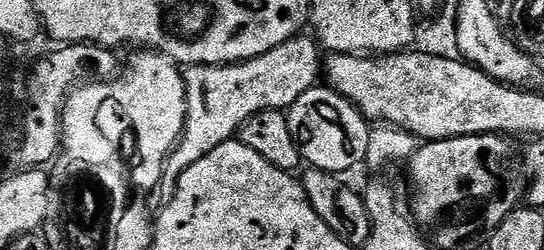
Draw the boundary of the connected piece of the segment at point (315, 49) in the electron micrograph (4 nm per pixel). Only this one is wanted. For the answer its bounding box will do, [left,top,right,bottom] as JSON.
[162,33,321,193]

